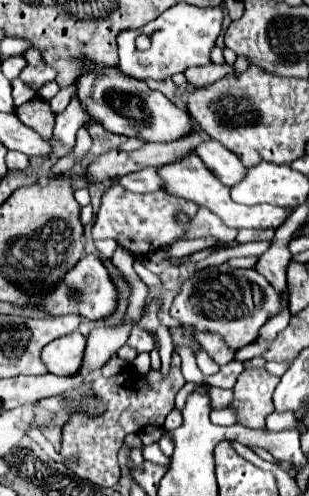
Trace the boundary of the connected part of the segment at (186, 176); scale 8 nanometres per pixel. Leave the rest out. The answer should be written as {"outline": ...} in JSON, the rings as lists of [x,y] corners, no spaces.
{"outline":[[[196,153],[176,161],[176,163],[168,163],[160,169],[160,177],[164,181],[164,187],[168,193],[194,201],[196,205],[208,207],[212,213],[216,213],[228,227],[236,227],[236,229],[278,229],[286,219],[288,219],[288,209],[280,209],[280,207],[272,207],[272,205],[254,205],[254,207],[246,207],[240,203],[234,203],[230,197],[230,189],[220,183],[220,179],[206,169],[206,165],[200,161],[200,157]]]}

